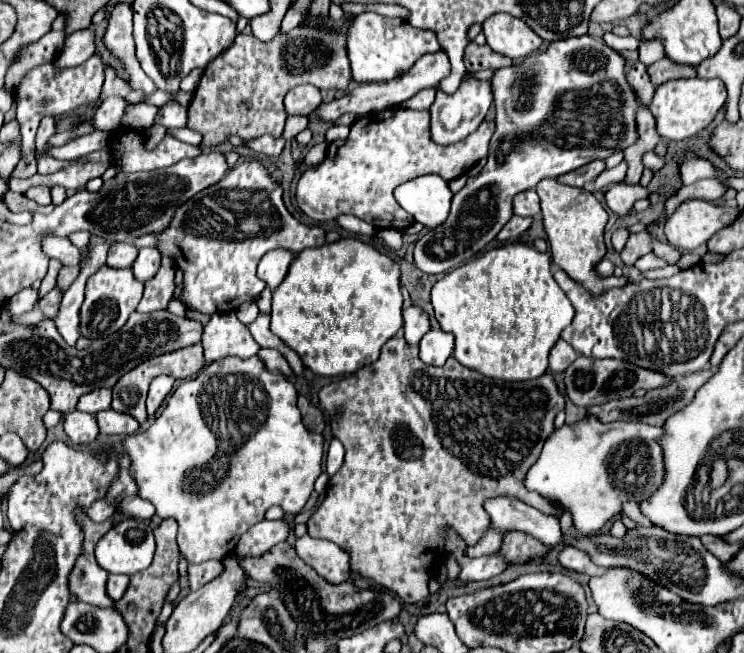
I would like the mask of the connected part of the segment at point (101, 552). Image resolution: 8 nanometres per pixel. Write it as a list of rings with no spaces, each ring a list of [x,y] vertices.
[[[124,518],[96,544],[96,560],[110,574],[134,574],[152,564],[156,550],[152,528],[146,520]]]

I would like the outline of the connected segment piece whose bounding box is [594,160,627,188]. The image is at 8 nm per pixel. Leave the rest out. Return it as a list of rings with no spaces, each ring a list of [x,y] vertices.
[[[622,160],[616,168],[610,168],[610,170],[604,170],[598,178],[596,178],[596,182],[594,182],[594,186],[596,188],[604,188],[604,186],[610,186],[610,184],[616,184],[616,182],[622,182],[624,180],[624,176],[626,176],[627,164]]]

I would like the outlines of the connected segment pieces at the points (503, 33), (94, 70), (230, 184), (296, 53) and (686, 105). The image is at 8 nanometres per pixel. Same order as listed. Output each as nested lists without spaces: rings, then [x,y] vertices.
[[[506,12],[490,16],[482,26],[488,46],[508,58],[524,58],[544,42],[524,20],[516,20]]]
[[[92,56],[88,62],[84,62],[78,68],[70,70],[56,70],[54,64],[44,64],[34,70],[30,70],[20,88],[16,90],[16,118],[20,122],[20,140],[22,140],[22,152],[24,158],[12,172],[14,178],[30,178],[36,174],[36,160],[34,160],[34,138],[38,130],[38,122],[42,116],[62,116],[70,114],[72,110],[96,102],[100,96],[104,84],[104,66],[98,56]]]
[[[248,160],[234,166],[224,180],[202,190],[196,198],[184,202],[176,214],[172,224],[158,234],[160,246],[158,250],[164,256],[170,256],[176,266],[184,272],[184,300],[198,308],[200,312],[212,316],[214,312],[232,312],[240,304],[255,300],[266,287],[264,281],[256,275],[260,258],[276,248],[290,248],[294,254],[302,252],[310,246],[324,244],[324,230],[308,228],[298,222],[284,206],[282,186],[272,178],[268,168],[258,160]]]
[[[350,22],[344,26],[344,30],[342,32],[326,32],[326,30],[322,30],[322,28],[304,28],[304,26],[298,26],[298,28],[294,28],[292,32],[288,32],[286,36],[276,36],[272,42],[268,42],[268,44],[264,44],[264,42],[260,42],[258,38],[254,38],[252,34],[248,36],[248,34],[238,34],[236,36],[236,40],[234,40],[234,44],[226,50],[226,52],[222,52],[218,58],[214,58],[214,62],[210,62],[208,66],[206,66],[206,70],[204,70],[204,74],[202,74],[202,78],[200,78],[200,84],[198,84],[198,88],[196,88],[196,92],[194,92],[194,100],[192,100],[192,104],[190,104],[190,108],[188,108],[188,128],[192,128],[192,130],[198,130],[202,136],[204,136],[204,142],[202,142],[202,146],[216,146],[216,144],[222,144],[222,142],[226,142],[226,138],[230,136],[230,134],[236,134],[236,136],[240,136],[240,138],[258,138],[258,136],[262,136],[262,134],[272,134],[272,136],[280,136],[282,134],[282,130],[284,130],[284,122],[286,122],[286,110],[284,110],[284,96],[286,96],[286,92],[290,90],[290,88],[294,88],[294,86],[298,86],[298,84],[312,84],[312,86],[316,86],[316,88],[320,88],[320,90],[330,90],[330,88],[336,88],[336,90],[346,90],[346,86],[348,86],[348,82],[350,82],[350,60],[348,60],[348,56],[346,56],[346,28],[350,26]]]
[[[688,78],[688,80],[670,80],[656,88],[654,98],[650,102],[650,112],[656,120],[658,134],[668,142],[680,142],[686,138],[696,136],[702,132],[716,116],[716,112],[726,102],[726,88],[722,80],[700,80],[700,78]]]

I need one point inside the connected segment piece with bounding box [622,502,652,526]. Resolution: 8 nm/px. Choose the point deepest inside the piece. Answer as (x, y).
(630, 509)

